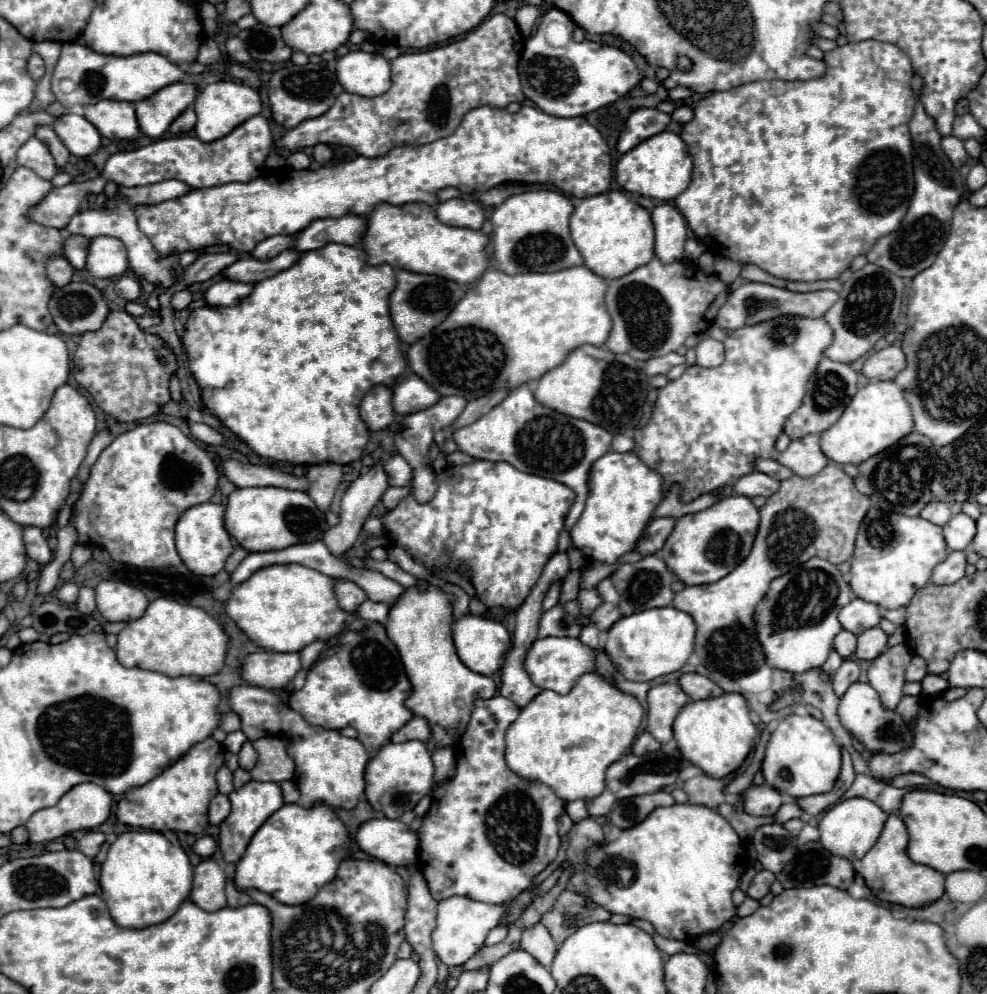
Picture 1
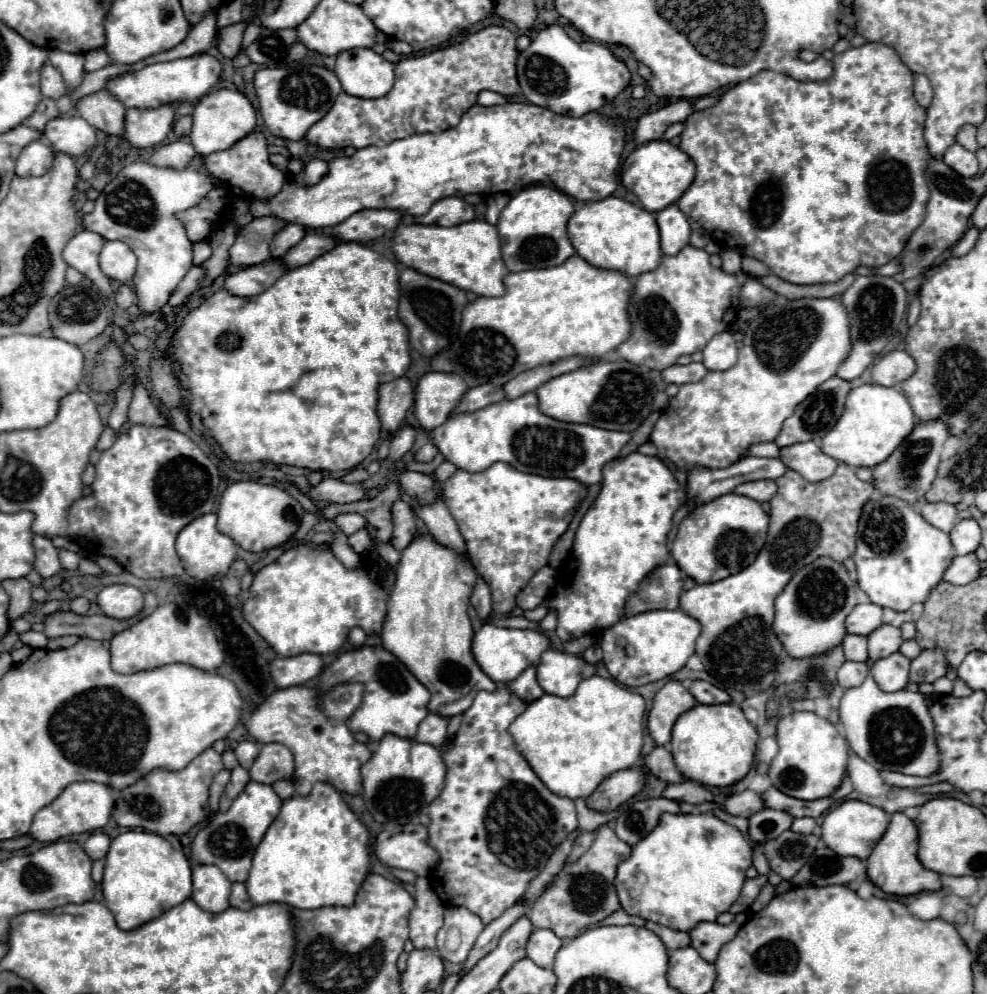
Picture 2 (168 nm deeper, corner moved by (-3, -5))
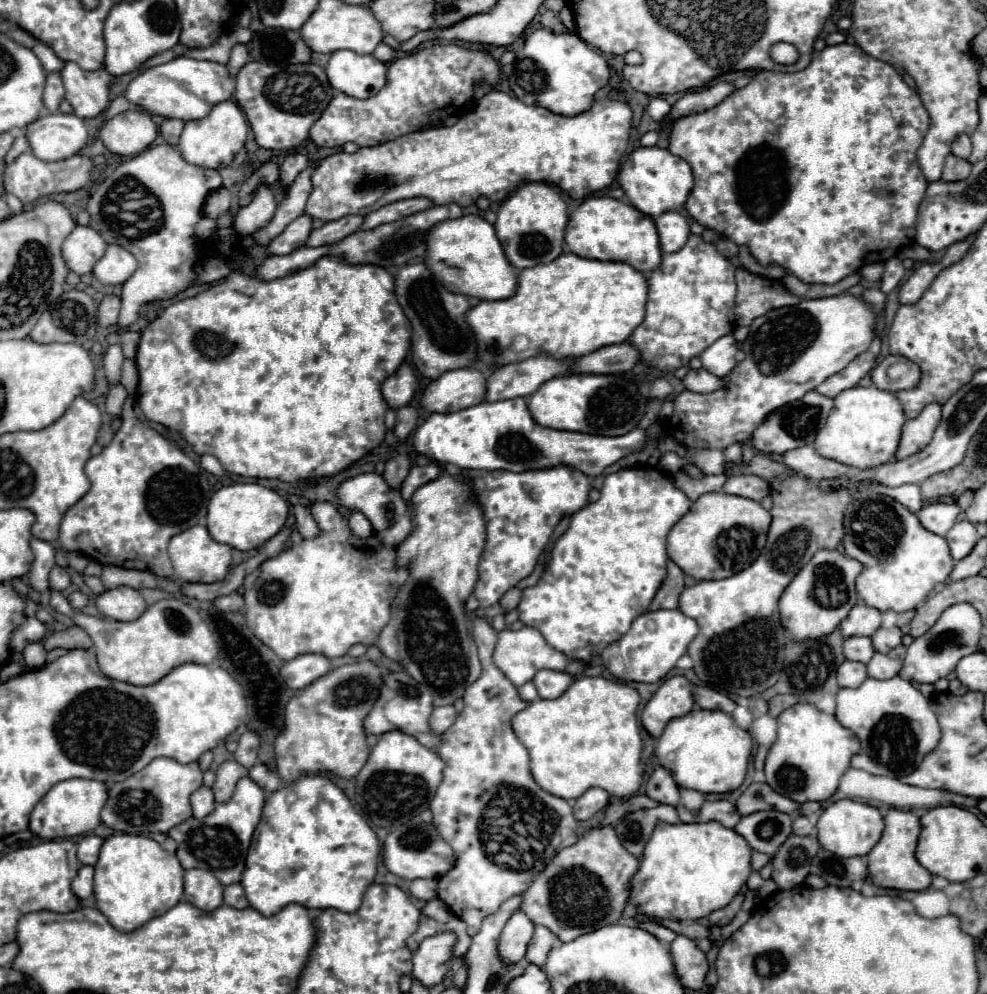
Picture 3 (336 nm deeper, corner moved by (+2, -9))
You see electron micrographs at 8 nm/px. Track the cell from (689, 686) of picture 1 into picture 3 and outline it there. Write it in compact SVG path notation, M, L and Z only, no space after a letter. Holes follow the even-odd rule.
M707 686L695 688L693 696L695 696L695 702L697 702L699 708L721 710L721 712L727 712L727 714L731 714L731 712L737 708L737 704L735 704L731 698L727 698L725 694L717 692L717 690L711 690L711 688L707 688Z

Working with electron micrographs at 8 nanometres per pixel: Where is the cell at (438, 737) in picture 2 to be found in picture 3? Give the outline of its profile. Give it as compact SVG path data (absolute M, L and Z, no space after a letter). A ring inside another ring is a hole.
M449 704L449 706L439 706L439 708L435 708L433 710L433 714L431 714L431 730L435 732L435 734L443 734L453 722L455 722L455 718L457 718L457 710L455 710L455 706L453 704Z

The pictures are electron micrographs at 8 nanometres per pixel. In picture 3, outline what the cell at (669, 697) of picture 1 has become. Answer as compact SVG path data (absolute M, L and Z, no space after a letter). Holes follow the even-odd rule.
M685 676L667 678L643 708L641 714L643 728L653 738L659 738L667 722L689 714L693 710L693 704L695 702L693 702L691 682Z

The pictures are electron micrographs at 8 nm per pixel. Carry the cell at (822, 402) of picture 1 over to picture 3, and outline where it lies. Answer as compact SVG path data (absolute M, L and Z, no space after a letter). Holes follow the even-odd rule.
M811 390L807 392L801 400L795 400L791 404L785 404L777 410L773 410L751 434L749 444L755 446L755 450L759 452L771 452L771 454L785 454L793 448L811 444L815 440L815 434L819 432L819 428L823 428L829 412L833 408L833 400L827 396L819 396L819 392Z

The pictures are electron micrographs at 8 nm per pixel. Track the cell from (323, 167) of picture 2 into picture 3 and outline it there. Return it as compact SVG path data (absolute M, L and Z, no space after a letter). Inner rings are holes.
M311 170L299 174L299 180L295 180L295 184L289 188L287 196L277 206L277 212L275 212L275 218L271 220L271 224L267 224L267 228L259 228L257 232L253 232L257 244L261 244L261 246L269 244L275 236L279 236L279 232L283 232L283 228L291 220L301 216L305 212L309 194L311 194Z

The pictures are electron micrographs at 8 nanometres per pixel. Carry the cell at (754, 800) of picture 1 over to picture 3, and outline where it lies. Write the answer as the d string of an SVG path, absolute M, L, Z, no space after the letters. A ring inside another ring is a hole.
M717 800L717 802L705 802L701 806L701 810L697 812L697 822L709 822L715 820L719 824L723 824L725 828L735 828L735 824L739 822L739 814L735 812L735 804L727 802L727 800Z

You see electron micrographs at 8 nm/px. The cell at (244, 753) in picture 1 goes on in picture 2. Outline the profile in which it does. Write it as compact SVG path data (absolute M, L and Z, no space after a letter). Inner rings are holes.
M244 740L244 742L240 742L240 744L234 748L234 754L236 754L240 766L246 768L246 770L252 766L252 762L254 762L256 756L258 756L258 752L260 752L260 746L258 746L256 742L250 742L250 740Z

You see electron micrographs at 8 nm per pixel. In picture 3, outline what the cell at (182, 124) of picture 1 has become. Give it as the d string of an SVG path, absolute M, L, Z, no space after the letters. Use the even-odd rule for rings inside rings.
M171 118L171 120L165 120L165 122L159 126L159 134L161 134L161 138L163 138L167 144L173 144L173 146L175 146L177 140L179 140L179 136L181 136L183 126L185 126L183 120Z

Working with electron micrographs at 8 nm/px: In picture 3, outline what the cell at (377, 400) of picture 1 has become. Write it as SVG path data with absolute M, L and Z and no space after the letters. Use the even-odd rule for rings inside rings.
M403 362L399 370L383 382L383 398L391 408L399 408L413 400L415 388L417 388L415 370L407 362Z

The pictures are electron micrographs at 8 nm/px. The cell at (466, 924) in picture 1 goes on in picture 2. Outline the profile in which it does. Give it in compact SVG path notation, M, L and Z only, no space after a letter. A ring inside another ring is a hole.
M448 906L444 912L444 926L438 932L438 954L454 964L464 964L484 922L460 906Z

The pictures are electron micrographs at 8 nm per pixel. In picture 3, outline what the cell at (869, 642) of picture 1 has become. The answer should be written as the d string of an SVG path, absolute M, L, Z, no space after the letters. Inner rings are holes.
M879 628L879 630L871 636L871 640L873 640L877 652L889 652L889 650L893 650L895 646L901 644L901 636L903 636L903 634L901 634L899 628Z

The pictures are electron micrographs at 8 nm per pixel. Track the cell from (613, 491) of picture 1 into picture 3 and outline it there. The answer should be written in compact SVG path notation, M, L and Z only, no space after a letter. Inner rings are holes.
M647 466L623 468L615 474L609 474L603 482L601 498L571 516L571 524L555 542L539 582L523 590L521 602L517 606L519 620L525 626L537 628L549 646L563 652L569 660L601 664L603 648L619 640L629 630L635 616L647 612L653 596L663 584L667 576L667 534L689 512L689 508L691 500L679 488L675 488L673 480L661 470Z

